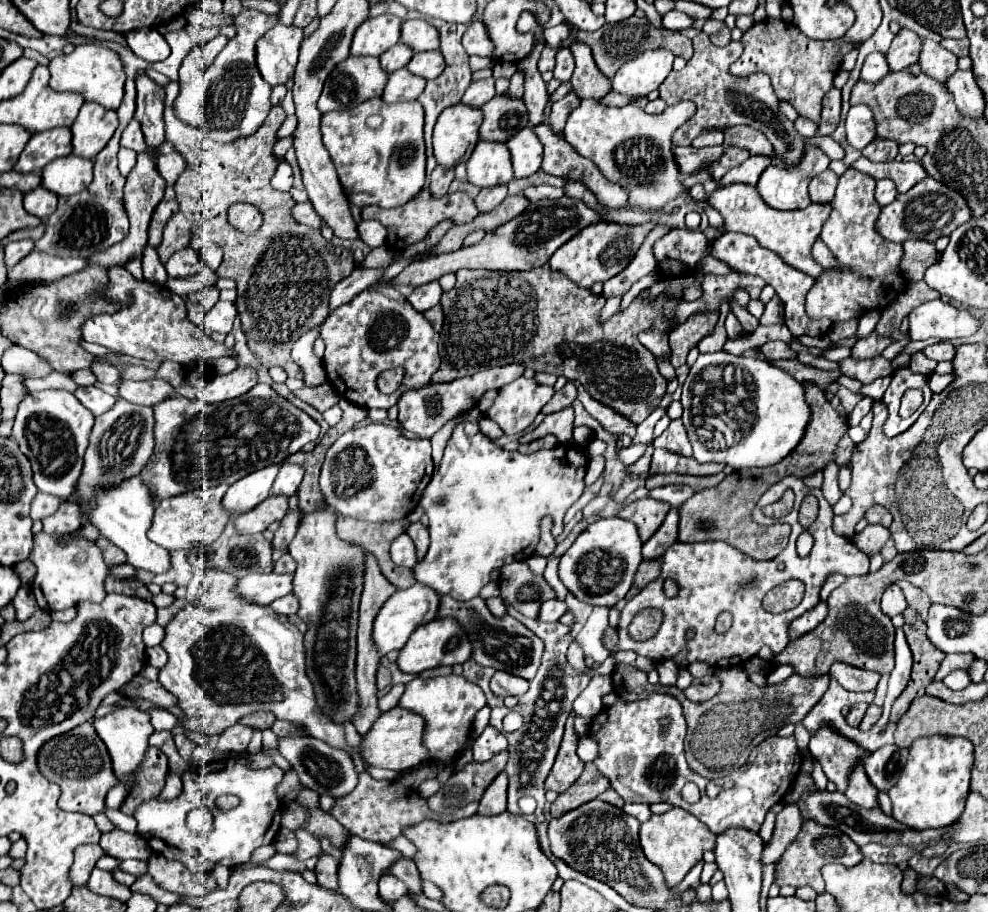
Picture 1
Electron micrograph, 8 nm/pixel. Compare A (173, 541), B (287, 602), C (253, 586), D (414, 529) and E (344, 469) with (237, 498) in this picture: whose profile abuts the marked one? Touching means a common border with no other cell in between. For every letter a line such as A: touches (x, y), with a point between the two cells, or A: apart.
A: touches (222, 503)
B: apart
C: apart
D: apart
E: apart

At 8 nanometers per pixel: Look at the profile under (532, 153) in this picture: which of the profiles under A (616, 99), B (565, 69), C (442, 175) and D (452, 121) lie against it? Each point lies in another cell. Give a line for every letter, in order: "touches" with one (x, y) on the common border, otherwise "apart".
A: apart
B: apart
C: apart
D: apart

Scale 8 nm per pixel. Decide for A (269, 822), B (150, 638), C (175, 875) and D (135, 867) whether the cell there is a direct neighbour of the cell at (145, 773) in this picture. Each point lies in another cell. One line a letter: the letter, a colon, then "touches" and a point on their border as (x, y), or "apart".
A: touches (143, 802)
B: apart
C: apart
D: apart

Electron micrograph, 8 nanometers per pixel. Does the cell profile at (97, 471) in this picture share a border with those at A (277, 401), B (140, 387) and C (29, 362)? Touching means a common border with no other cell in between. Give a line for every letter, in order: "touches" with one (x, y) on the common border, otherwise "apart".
A: touches (154, 440)
B: touches (135, 403)
C: apart

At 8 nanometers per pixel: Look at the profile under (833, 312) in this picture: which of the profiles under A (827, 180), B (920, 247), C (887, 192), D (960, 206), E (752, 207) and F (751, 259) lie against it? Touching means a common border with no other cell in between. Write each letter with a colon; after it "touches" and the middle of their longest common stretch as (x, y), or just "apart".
A: touches (835, 190)
B: touches (899, 264)
C: touches (874, 195)
D: touches (880, 233)
E: touches (825, 220)
F: touches (805, 306)

